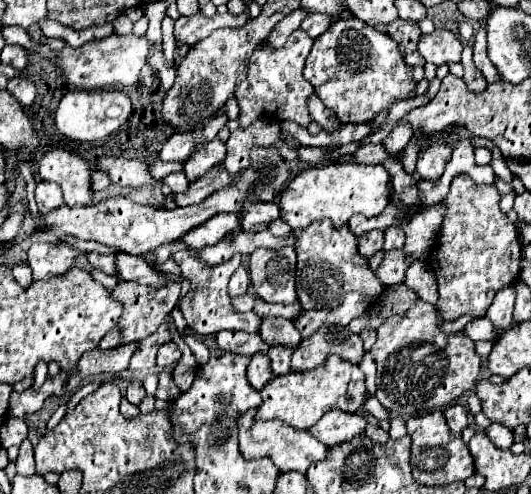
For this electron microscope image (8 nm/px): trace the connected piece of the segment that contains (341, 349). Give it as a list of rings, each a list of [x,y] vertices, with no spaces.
[[[347,326],[319,328],[319,332],[303,340],[299,352],[293,354],[291,370],[305,372],[319,368],[329,354],[337,354],[351,364],[359,364],[363,360],[365,350],[359,334],[351,332]]]

